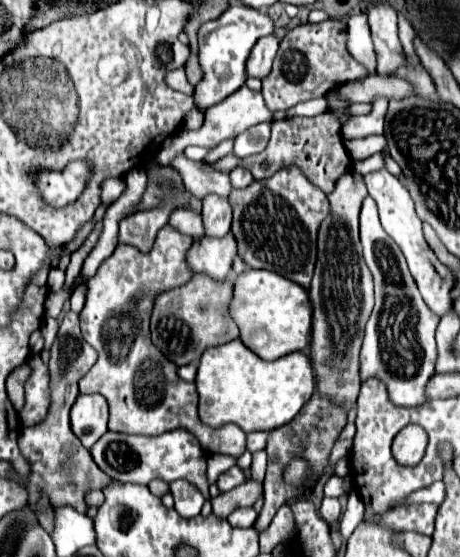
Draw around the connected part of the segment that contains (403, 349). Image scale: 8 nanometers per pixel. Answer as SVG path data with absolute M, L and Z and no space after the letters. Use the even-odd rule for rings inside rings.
M366 197L362 203L360 241L364 249L364 261L374 277L376 293L376 305L366 323L366 335L360 353L362 381L366 381L368 377L378 377L388 385L390 399L396 405L420 405L426 401L426 383L430 375L436 373L438 349L434 341L434 331L438 327L440 317L426 307L404 257L396 257L394 253L390 253L388 241L392 239L380 225L378 209L372 197ZM386 297L388 309L384 309Z

